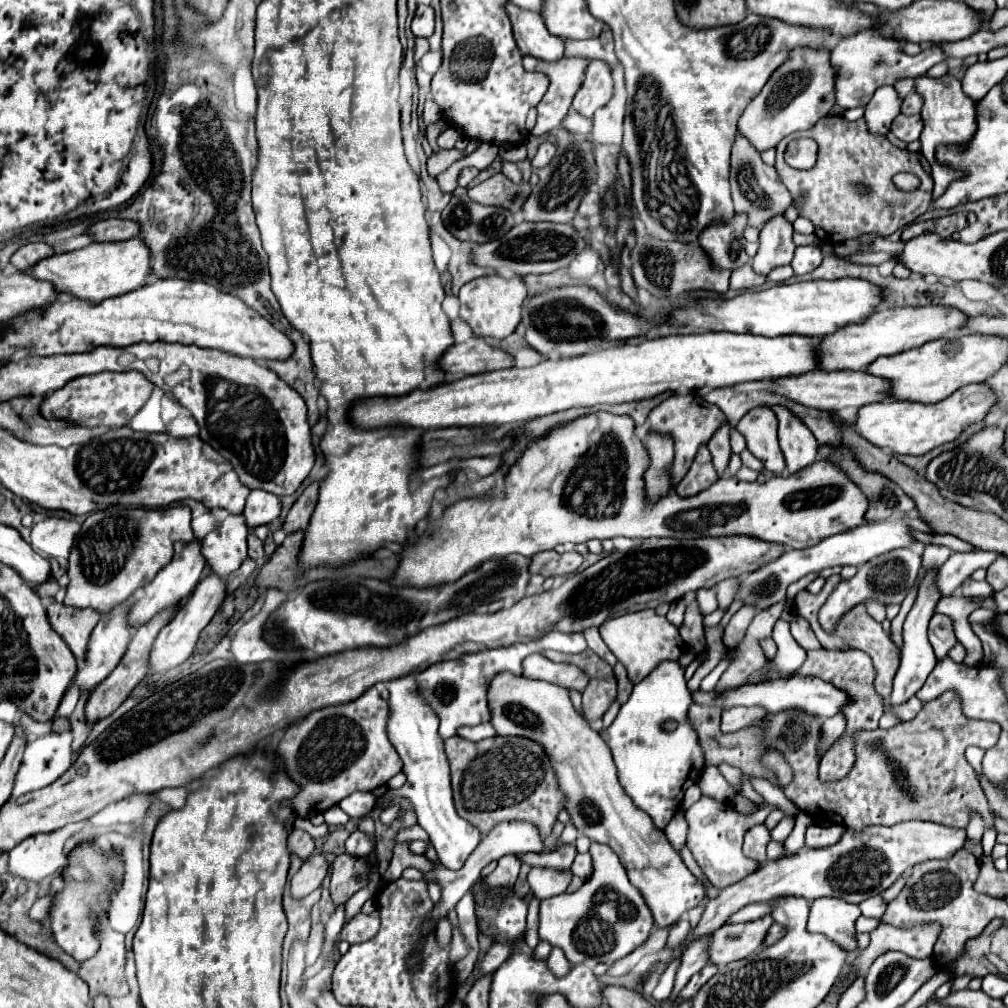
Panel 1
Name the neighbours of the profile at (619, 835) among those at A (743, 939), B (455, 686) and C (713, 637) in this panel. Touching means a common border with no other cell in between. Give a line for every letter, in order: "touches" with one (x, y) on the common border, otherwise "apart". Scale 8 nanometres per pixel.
A: apart
B: touches (488, 686)
C: touches (622, 786)

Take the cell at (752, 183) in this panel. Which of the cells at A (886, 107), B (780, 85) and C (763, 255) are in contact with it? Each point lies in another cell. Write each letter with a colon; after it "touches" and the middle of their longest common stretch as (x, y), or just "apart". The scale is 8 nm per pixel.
A: apart
B: touches (749, 142)
C: touches (771, 219)

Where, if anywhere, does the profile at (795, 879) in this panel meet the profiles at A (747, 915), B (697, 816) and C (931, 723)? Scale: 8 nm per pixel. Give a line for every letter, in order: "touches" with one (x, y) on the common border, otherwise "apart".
A: touches (746, 905)
B: touches (742, 878)
C: touches (903, 821)

